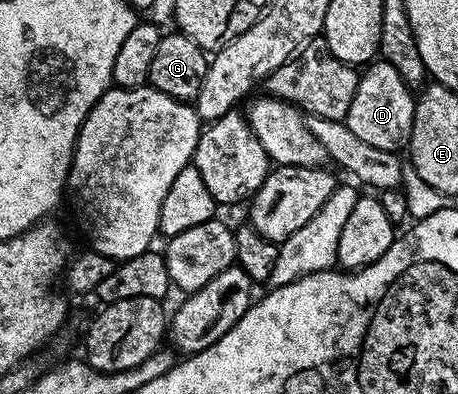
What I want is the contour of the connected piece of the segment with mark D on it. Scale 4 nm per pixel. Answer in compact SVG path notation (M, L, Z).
M374 59L358 75L355 98L351 98L351 110L345 115L345 125L367 146L375 146L375 150L387 150L400 153L411 138L413 129L414 93L399 78L399 70L386 60Z

